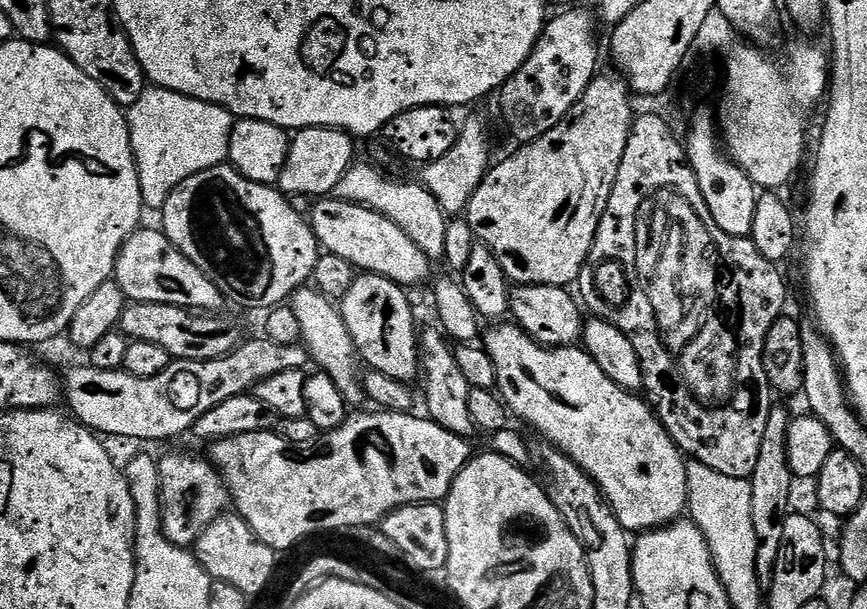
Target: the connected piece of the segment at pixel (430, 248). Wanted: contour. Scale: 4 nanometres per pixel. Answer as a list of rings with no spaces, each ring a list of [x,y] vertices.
[[[354,162],[346,174],[342,174],[342,182],[338,182],[335,195],[348,204],[361,204],[363,208],[372,208],[378,214],[390,218],[390,222],[402,229],[402,234],[406,234],[406,238],[410,238],[410,242],[414,242],[414,246],[418,246],[418,250],[422,250],[428,260],[443,261],[449,217],[442,210],[438,198],[434,198],[434,194],[430,194],[423,183],[407,184],[404,180],[387,176],[382,169],[372,164]]]

